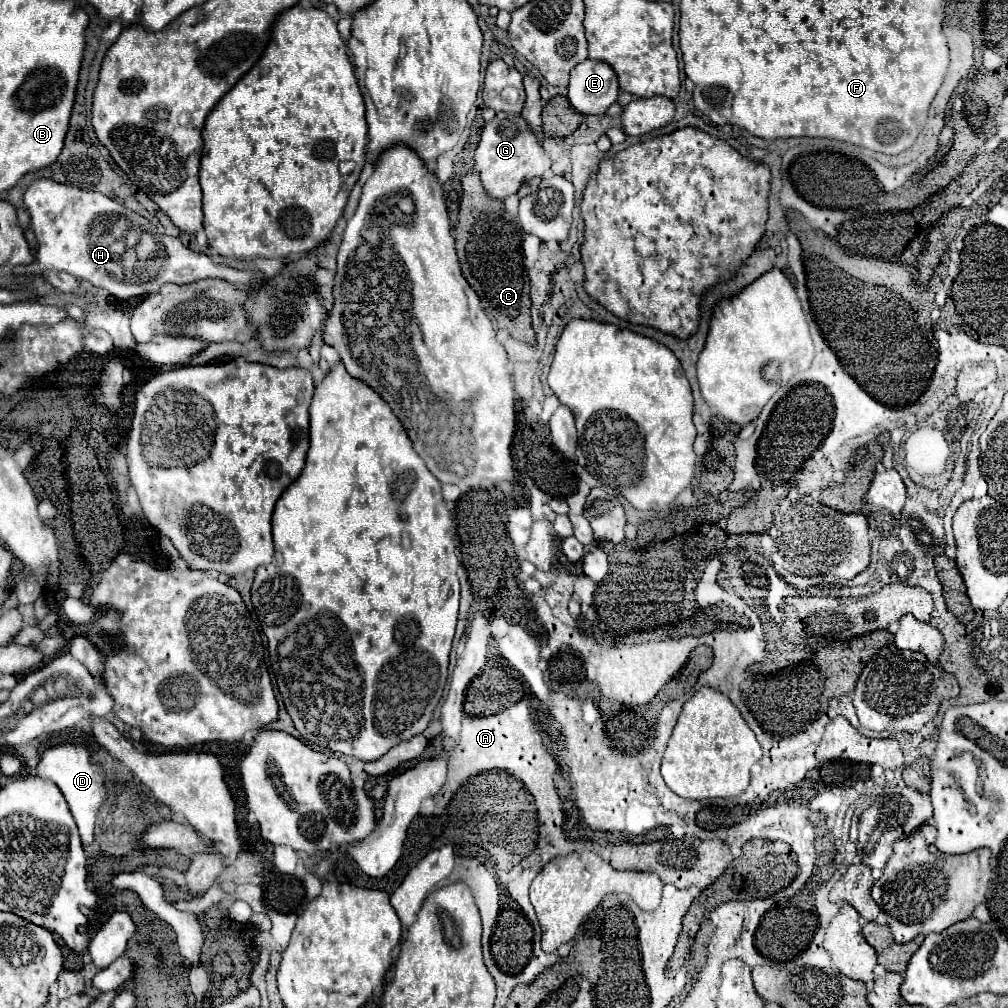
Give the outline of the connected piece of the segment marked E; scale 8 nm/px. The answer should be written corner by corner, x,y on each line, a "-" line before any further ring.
586,59
570,73
568,101
578,113
602,117
618,99
618,77
608,63

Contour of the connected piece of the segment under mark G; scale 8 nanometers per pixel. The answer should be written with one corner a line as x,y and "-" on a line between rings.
496,113
482,129
480,143
474,153
474,169
482,179
482,187
494,199
504,199
516,193
526,181
534,177
544,177
550,171
550,157
540,145
538,137
532,133
522,115
516,113

